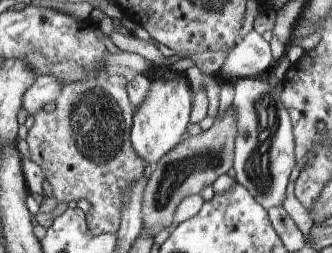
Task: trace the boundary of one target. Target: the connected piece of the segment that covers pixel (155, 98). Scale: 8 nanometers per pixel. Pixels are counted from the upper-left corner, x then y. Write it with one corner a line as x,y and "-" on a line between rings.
177,74
178,77
173,80
170,76
167,76
165,80
152,81
152,90
144,103
144,106
140,110
136,110
135,116
133,116
133,126
131,126
131,144
135,148
137,155
147,164
157,164
161,161
163,156
166,156
174,150
181,142
187,138
187,128
191,123
193,96
196,92
192,92
191,88
185,84
181,77
185,78
183,74

